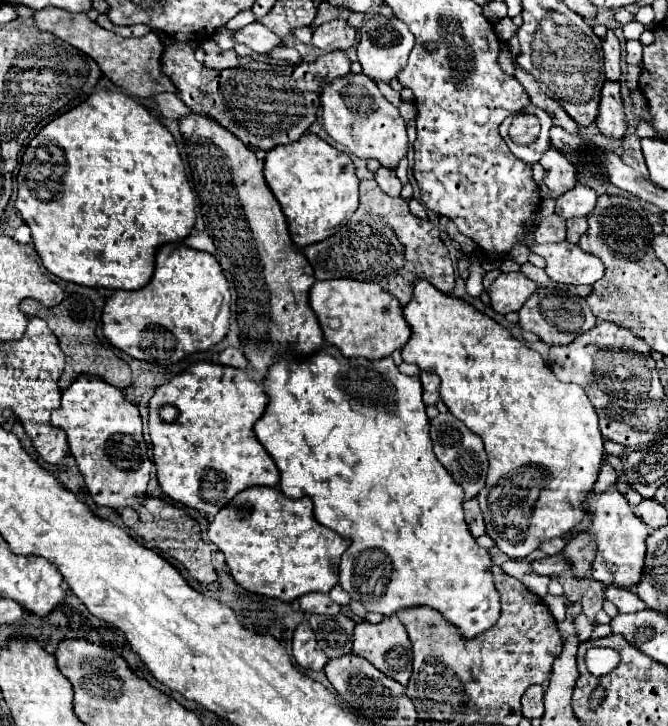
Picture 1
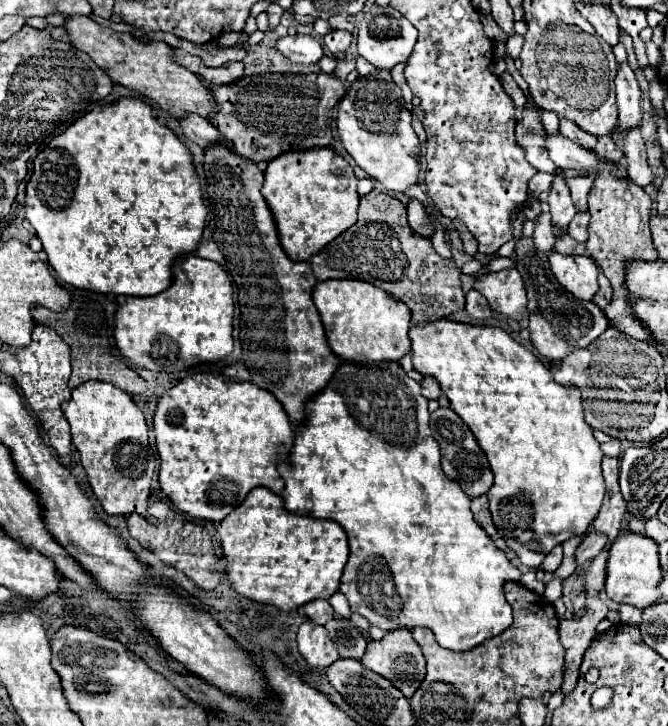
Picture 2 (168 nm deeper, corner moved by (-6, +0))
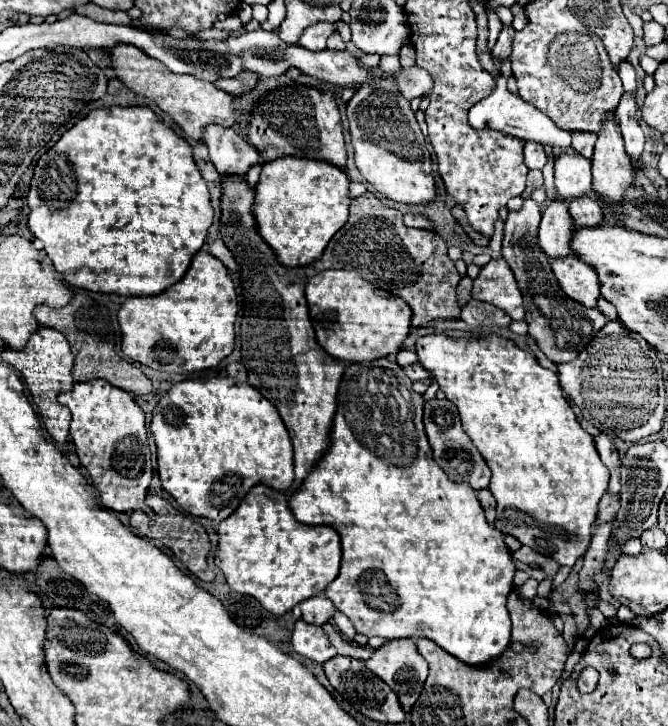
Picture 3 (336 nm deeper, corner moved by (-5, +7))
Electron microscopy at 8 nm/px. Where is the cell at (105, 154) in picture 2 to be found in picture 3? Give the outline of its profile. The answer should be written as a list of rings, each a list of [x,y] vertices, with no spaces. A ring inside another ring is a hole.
[[[148,107],[94,109],[80,119],[40,157],[28,205],[28,227],[34,237],[44,241],[44,251],[66,283],[86,291],[126,297],[156,295],[180,281],[192,257],[206,243],[214,219],[210,193],[192,159],[192,147],[162,125]]]

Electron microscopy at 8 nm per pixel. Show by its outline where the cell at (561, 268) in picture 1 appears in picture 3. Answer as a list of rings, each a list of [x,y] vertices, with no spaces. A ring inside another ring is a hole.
[[[568,255],[564,259],[552,261],[552,273],[570,299],[578,301],[584,307],[596,307],[600,299],[600,289],[598,275],[590,265],[578,261],[578,257],[574,255]]]

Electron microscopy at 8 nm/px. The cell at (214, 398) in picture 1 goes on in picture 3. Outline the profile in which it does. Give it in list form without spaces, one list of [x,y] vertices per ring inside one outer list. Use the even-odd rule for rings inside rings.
[[[212,377],[212,379],[204,379],[204,381],[190,379],[190,381],[174,383],[168,389],[168,393],[158,401],[158,405],[154,409],[150,431],[152,431],[156,447],[158,447],[158,475],[160,475],[162,487],[164,487],[164,491],[168,491],[176,499],[176,503],[180,505],[180,509],[186,515],[206,517],[206,519],[212,519],[212,521],[222,521],[222,519],[230,517],[238,509],[240,501],[246,497],[246,493],[254,485],[266,485],[266,487],[272,487],[276,491],[282,491],[282,493],[286,493],[290,489],[290,485],[292,485],[292,479],[294,479],[294,459],[292,459],[292,443],[290,443],[290,437],[288,437],[288,431],[286,431],[282,419],[278,417],[278,411],[270,405],[270,401],[266,401],[258,393],[258,389],[250,387],[250,383],[240,383],[240,381],[230,379],[230,377]]]

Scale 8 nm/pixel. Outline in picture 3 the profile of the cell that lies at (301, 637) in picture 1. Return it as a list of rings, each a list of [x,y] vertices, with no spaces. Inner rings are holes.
[[[302,619],[296,621],[294,633],[292,633],[292,647],[296,653],[300,653],[306,659],[312,659],[316,663],[324,663],[332,657],[336,657],[334,645],[328,641],[326,633],[318,625],[310,625]]]

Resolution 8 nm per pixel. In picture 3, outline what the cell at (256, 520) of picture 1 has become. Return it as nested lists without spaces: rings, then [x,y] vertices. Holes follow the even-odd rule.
[[[256,485],[250,489],[242,505],[218,525],[218,549],[214,563],[224,573],[230,589],[258,599],[260,605],[272,615],[284,615],[304,599],[324,593],[324,587],[334,581],[340,565],[340,541],[338,533],[334,533],[334,529],[328,525],[310,527],[296,521],[290,507],[286,505],[284,493],[278,493],[266,485]]]

